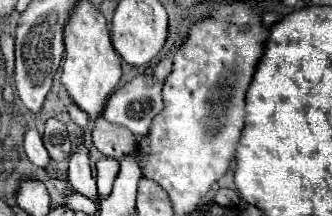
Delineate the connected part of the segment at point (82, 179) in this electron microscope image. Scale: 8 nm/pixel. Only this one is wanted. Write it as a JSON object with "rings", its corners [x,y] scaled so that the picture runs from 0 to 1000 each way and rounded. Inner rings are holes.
{"rings":[[[253,657],[229,667],[229,704],[211,722],[211,778],[205,778],[205,843],[229,898],[247,898],[271,926],[295,917],[289,833],[271,806],[271,722]]]}

